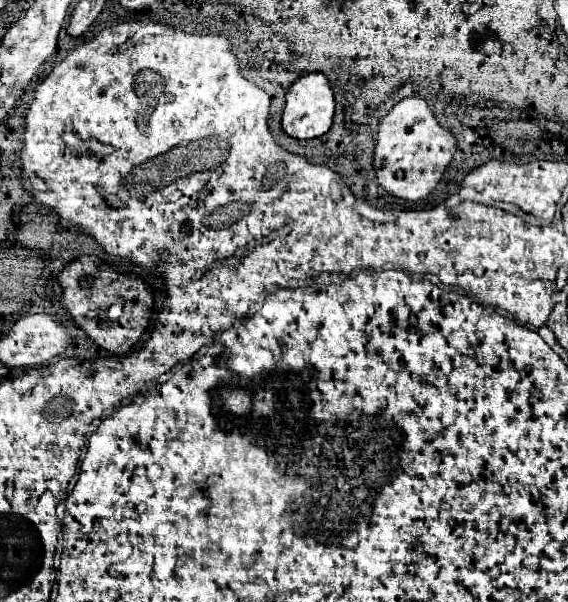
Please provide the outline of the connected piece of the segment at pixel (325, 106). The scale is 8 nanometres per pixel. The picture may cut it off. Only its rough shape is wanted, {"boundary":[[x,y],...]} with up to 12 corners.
{"boundary":[[324,73],[290,87],[282,127],[290,137],[324,135],[334,87]]}

